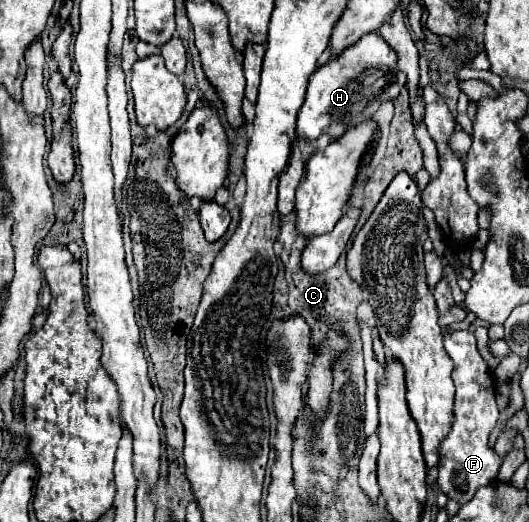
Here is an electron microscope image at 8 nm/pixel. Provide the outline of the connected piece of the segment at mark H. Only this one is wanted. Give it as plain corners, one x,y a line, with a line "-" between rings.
377,31
367,33
311,75
307,97
297,117
297,135
309,141
321,133
327,133
331,139
341,137
349,127
369,121
383,101
395,99
405,81
407,75
397,67
397,53

